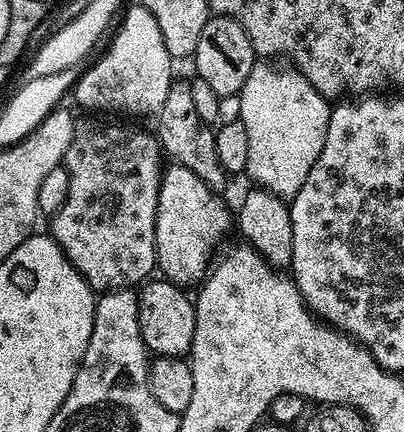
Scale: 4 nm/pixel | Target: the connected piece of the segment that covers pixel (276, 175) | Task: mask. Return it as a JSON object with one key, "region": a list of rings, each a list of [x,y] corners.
{"region":[[[254,67],[240,90],[239,122],[247,132],[245,172],[254,185],[282,198],[292,198],[307,182],[311,166],[323,150],[327,138],[331,104],[296,71],[276,72],[273,68]]]}

